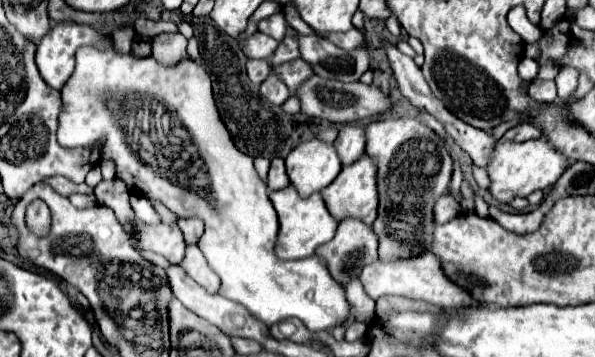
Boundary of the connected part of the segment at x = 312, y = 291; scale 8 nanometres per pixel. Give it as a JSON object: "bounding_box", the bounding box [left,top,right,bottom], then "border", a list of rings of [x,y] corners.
{"bounding_box":[58,35,350,331],"border":[[[106,35],[106,39],[108,45],[104,49],[88,45],[76,51],[76,69],[60,89],[62,111],[58,117],[58,143],[62,147],[100,143],[100,159],[116,165],[116,177],[122,179],[132,193],[144,195],[148,201],[160,201],[176,217],[202,219],[204,235],[198,247],[208,265],[222,279],[218,293],[242,303],[266,325],[298,317],[310,331],[330,331],[332,327],[348,321],[350,305],[346,301],[344,287],[330,277],[326,265],[316,255],[300,261],[276,259],[274,241],[278,235],[278,217],[272,201],[268,199],[268,187],[258,177],[252,157],[234,145],[228,127],[220,119],[210,77],[204,67],[190,57],[184,57],[176,65],[162,65],[152,55],[122,55],[114,49],[112,37]]]}

